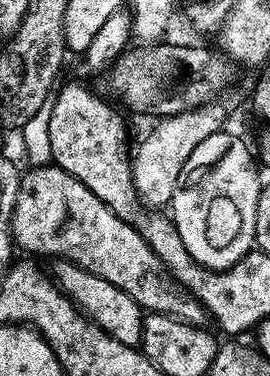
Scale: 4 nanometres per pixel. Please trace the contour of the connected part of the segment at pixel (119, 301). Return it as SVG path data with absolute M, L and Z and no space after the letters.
M57 259L52 264L51 276L56 281L58 289L89 320L97 324L103 331L107 331L107 335L119 339L119 343L134 347L140 346L146 314L141 305L135 303L135 299L131 299L131 295L127 295L127 291L119 291L119 287L107 283L107 279L99 279L99 275L91 275L91 271L87 271L70 261Z

